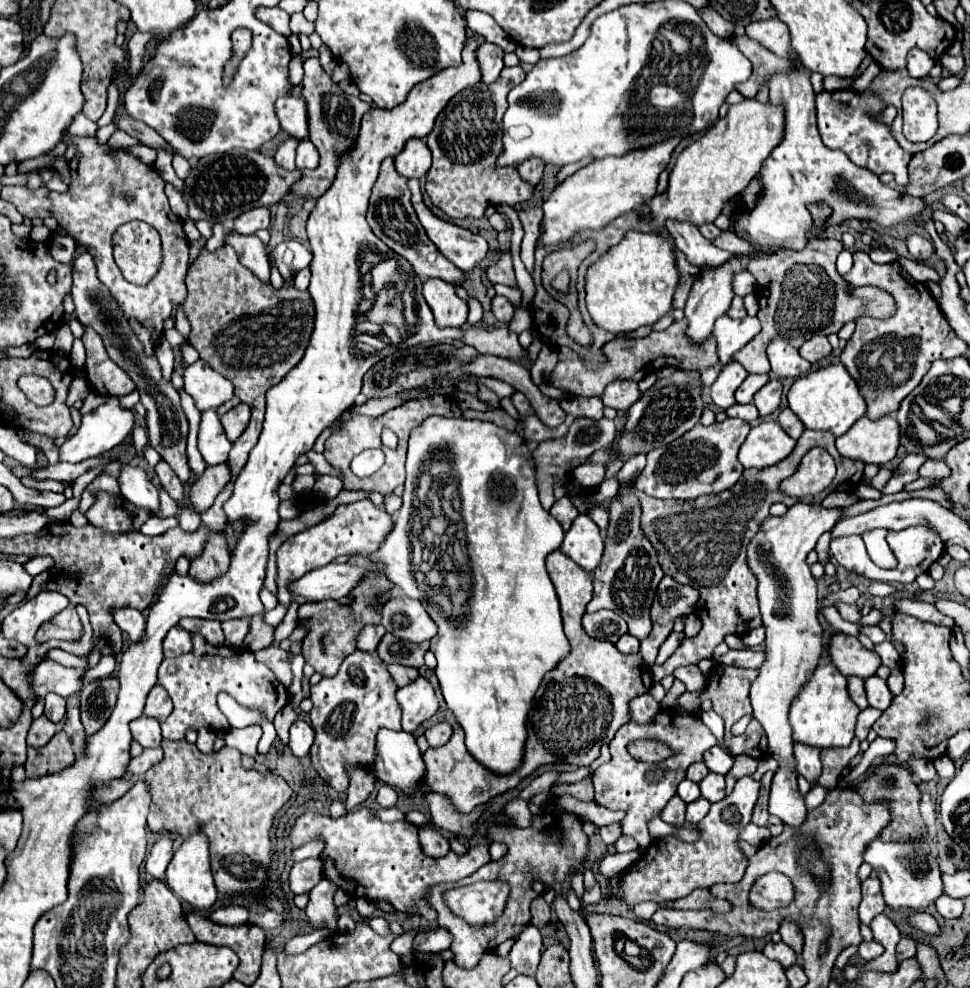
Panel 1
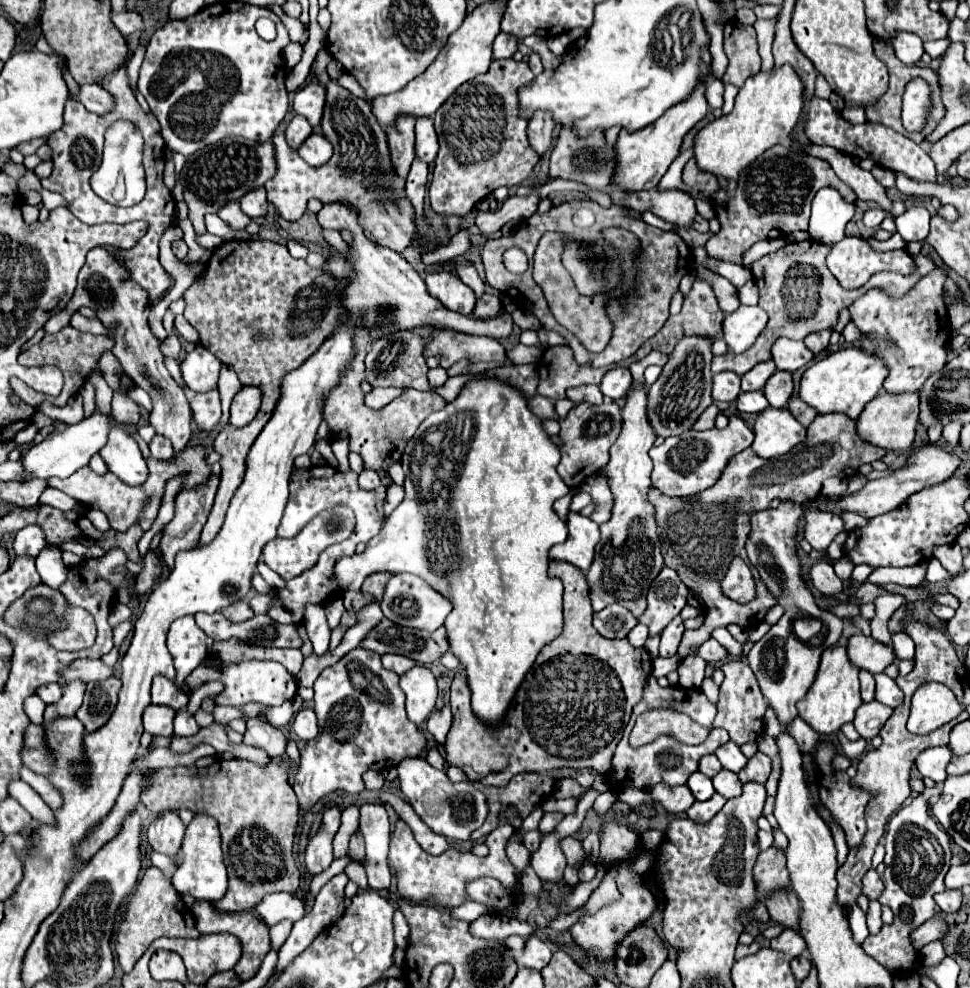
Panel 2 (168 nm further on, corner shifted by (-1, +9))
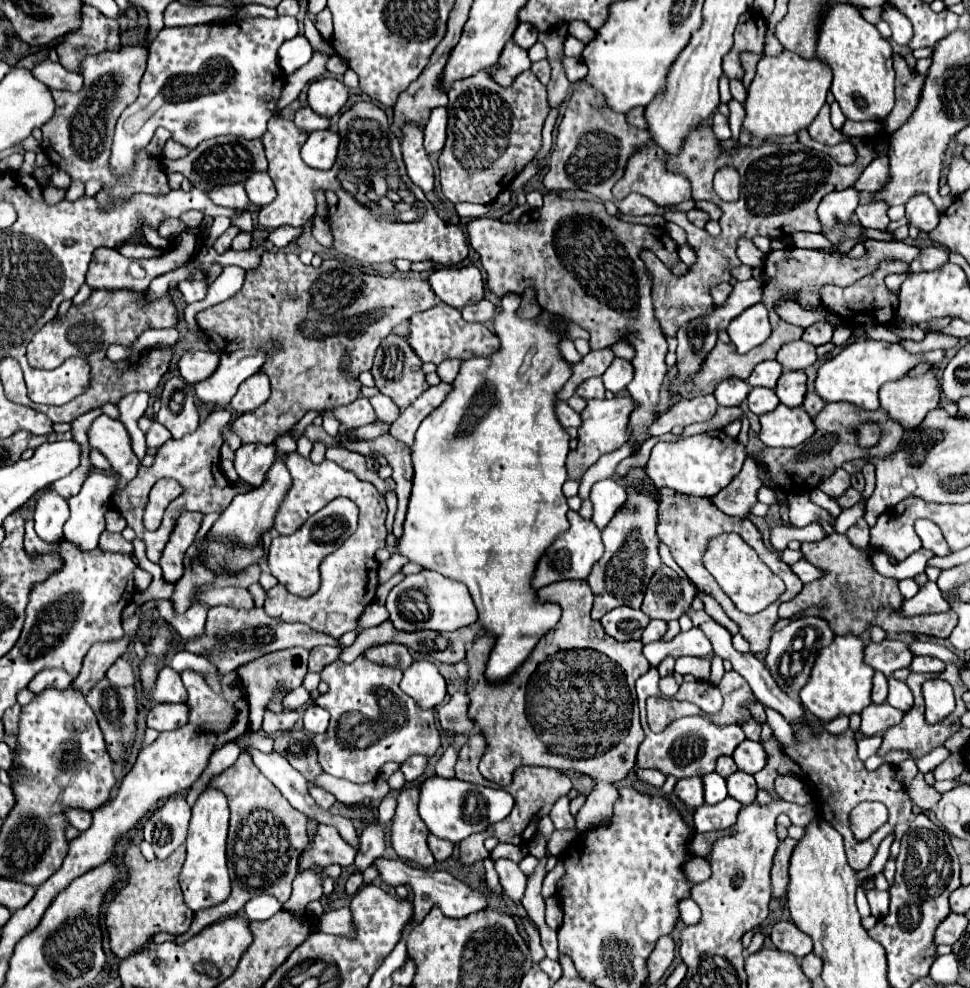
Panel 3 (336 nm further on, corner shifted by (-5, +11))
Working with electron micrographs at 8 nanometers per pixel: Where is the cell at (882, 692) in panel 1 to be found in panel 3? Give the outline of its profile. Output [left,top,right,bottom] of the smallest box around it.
[887,676,913,712]

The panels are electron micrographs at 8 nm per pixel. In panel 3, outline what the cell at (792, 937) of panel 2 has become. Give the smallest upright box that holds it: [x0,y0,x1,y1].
[771,922,813,958]

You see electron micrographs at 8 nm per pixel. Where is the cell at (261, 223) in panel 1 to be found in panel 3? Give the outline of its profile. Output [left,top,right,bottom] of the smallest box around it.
[245,172,277,206]

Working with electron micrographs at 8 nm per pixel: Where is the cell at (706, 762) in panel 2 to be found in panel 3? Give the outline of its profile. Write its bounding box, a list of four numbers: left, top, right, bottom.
[715,756,737,778]

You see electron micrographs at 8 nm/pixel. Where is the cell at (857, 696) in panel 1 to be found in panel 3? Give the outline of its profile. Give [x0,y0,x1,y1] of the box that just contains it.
[871,672,887,702]

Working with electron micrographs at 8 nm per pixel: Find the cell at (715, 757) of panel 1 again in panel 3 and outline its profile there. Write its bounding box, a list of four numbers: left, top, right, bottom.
[733,740,765,774]

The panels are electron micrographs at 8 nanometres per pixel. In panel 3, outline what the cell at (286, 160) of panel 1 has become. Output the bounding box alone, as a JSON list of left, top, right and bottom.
[295,106,329,134]

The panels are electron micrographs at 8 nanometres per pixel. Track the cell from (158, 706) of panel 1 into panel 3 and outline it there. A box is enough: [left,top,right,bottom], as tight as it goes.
[153,666,187,702]

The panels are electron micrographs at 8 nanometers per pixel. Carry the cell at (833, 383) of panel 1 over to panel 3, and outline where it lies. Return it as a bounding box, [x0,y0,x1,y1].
[815,338,945,410]

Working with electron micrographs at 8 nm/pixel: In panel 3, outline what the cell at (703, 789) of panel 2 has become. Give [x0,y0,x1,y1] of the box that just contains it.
[701,772,727,804]

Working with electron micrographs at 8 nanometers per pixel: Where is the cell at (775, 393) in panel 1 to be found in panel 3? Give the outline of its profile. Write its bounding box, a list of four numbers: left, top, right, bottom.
[775,372,805,406]

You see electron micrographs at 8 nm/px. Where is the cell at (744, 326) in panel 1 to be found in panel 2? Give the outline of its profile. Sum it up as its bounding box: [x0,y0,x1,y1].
[723,306,767,354]

